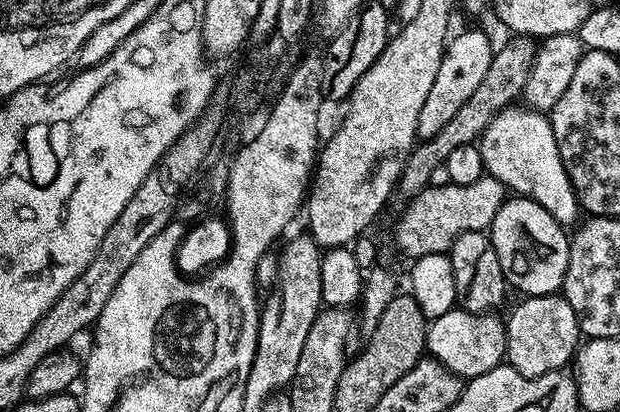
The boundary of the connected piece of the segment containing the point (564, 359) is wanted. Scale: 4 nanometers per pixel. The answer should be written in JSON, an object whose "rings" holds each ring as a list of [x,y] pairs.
{"rings":[[[561,295],[527,296],[504,321],[506,327],[505,360],[520,375],[539,377],[565,370],[579,348],[580,330],[572,307]]]}

